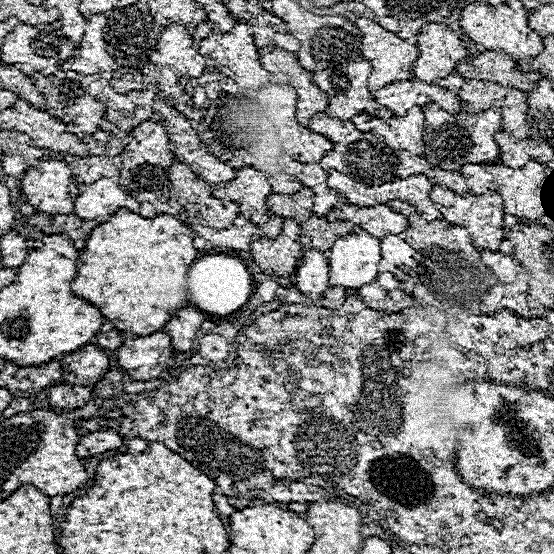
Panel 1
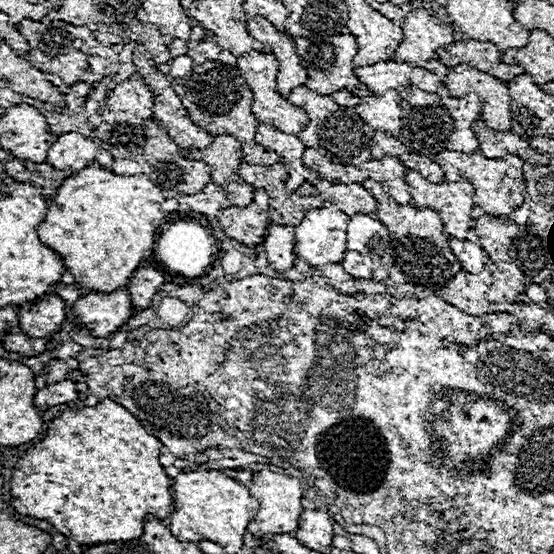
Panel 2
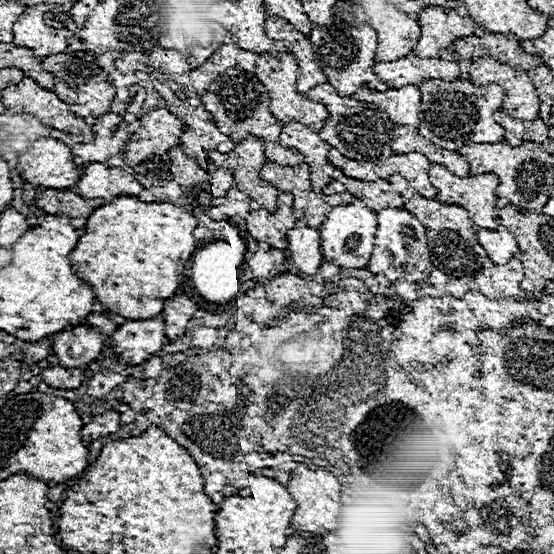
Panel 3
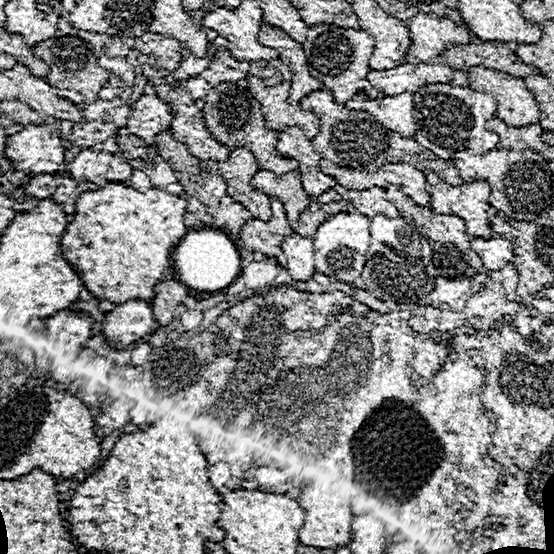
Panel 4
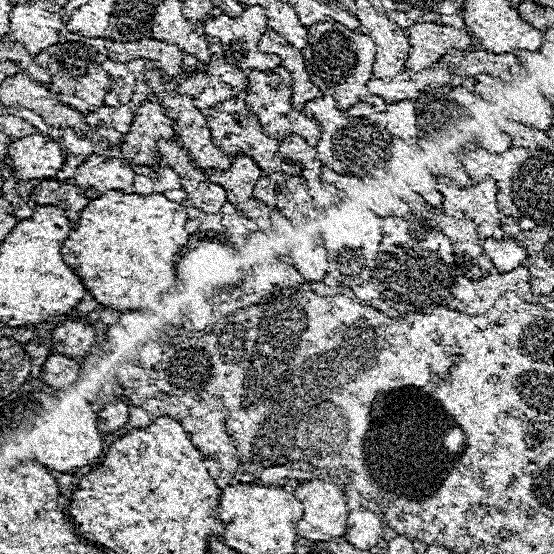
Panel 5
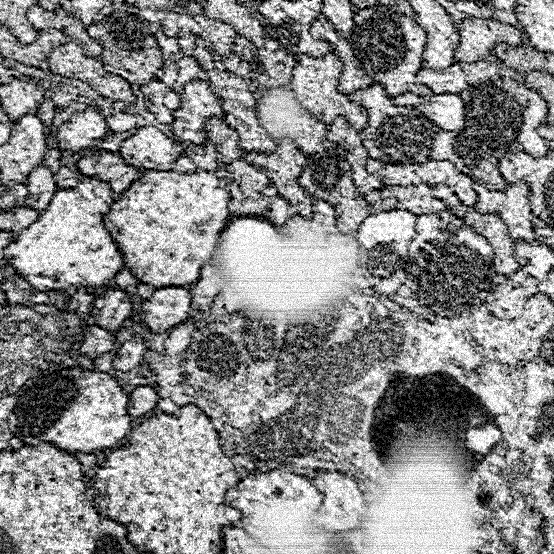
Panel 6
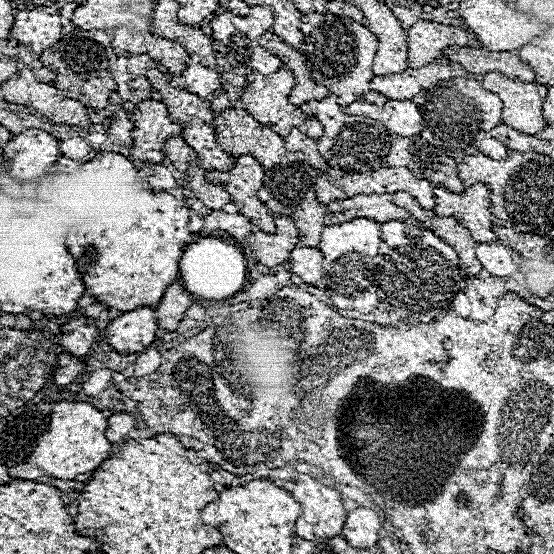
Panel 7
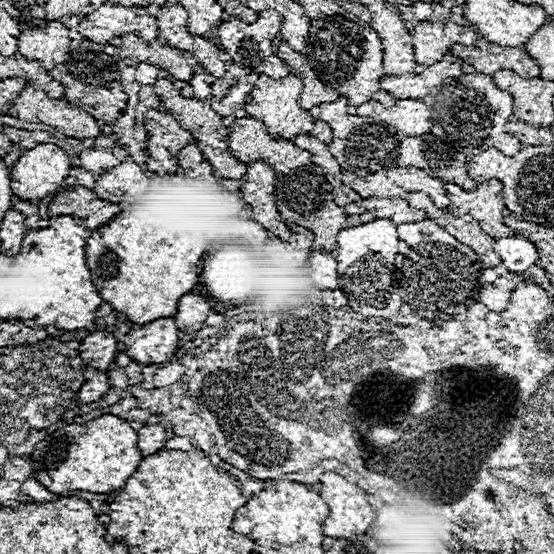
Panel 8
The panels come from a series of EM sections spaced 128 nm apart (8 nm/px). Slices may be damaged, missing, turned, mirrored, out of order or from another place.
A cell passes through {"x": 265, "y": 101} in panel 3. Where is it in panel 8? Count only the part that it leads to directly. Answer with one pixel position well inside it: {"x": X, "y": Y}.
{"x": 249, "y": 141}

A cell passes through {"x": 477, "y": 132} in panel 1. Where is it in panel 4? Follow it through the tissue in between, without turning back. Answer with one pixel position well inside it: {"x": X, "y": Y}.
{"x": 447, "y": 117}

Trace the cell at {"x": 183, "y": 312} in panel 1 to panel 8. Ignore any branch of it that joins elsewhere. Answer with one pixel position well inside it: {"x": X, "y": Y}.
{"x": 193, "y": 310}

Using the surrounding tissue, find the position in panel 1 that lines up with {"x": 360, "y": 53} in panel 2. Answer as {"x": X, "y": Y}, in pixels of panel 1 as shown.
{"x": 375, "y": 75}

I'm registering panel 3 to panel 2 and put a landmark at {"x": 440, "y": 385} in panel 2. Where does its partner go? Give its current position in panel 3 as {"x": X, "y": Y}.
{"x": 475, "y": 377}

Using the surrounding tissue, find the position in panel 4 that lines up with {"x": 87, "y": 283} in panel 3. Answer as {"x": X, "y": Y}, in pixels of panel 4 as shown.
{"x": 78, "y": 268}

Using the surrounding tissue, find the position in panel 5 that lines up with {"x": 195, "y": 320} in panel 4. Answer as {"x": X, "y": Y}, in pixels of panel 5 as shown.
{"x": 206, "y": 320}

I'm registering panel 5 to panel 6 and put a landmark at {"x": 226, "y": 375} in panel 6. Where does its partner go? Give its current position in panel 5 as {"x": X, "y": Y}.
{"x": 201, "y": 390}

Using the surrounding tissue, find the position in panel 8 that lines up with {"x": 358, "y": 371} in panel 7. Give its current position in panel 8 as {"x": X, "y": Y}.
{"x": 380, "y": 371}

